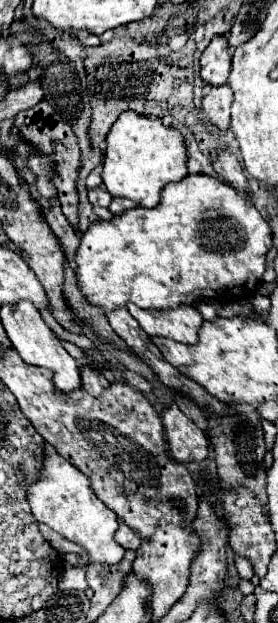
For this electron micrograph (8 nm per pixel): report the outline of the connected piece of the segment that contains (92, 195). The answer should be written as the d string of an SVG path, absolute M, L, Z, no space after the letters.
M105 188L89 190L89 202L91 202L93 206L103 206L103 208L107 208L107 206L111 204L111 200L113 200L113 196L111 196L111 194L107 194L107 192L105 192Z

